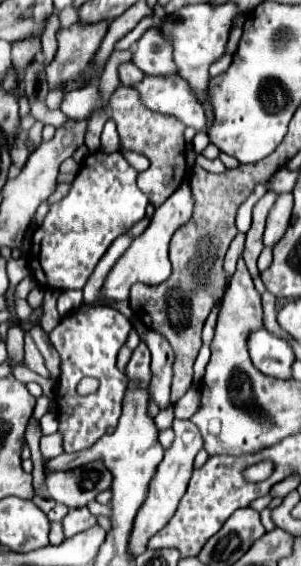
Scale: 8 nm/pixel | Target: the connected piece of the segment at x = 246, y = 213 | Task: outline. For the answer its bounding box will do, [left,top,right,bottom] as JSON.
[236,185,266,231]

